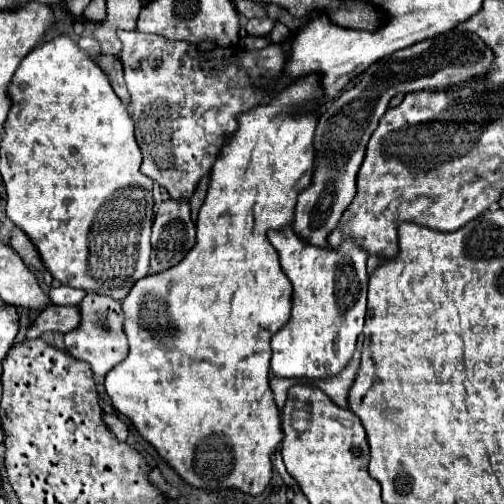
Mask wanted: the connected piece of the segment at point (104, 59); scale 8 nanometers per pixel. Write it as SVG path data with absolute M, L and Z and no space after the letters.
M102 54L98 58L94 58L94 62L108 74L116 96L124 104L128 104L130 102L130 94L128 94L126 84L124 84L124 66L122 66L122 62L118 58L114 58L114 56L102 56Z

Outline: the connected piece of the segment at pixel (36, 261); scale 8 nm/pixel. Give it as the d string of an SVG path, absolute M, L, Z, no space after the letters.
M16 228L16 230L12 232L10 246L20 254L20 258L22 258L28 266L32 266L32 268L36 268L36 270L40 270L40 272L46 272L46 268L44 268L44 264L42 264L42 260L40 260L38 250L34 248L34 244L30 242L30 238L28 238L20 228Z

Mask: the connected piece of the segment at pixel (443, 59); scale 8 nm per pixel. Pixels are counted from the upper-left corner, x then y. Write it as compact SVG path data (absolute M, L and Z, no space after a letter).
M452 28L436 38L416 42L404 50L384 56L372 64L356 82L354 88L342 92L336 100L328 102L320 112L314 148L316 168L312 184L300 192L296 204L294 232L312 246L326 248L328 234L336 228L342 212L356 196L356 174L364 160L366 144L372 132L378 128L378 120L388 108L388 102L398 92L416 92L426 88L442 88L448 84L460 84L472 76L486 74L494 62L494 52L472 32Z

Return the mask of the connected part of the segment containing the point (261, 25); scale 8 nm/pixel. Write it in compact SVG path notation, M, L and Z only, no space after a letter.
M252 18L252 20L248 20L248 22L244 24L244 30L246 30L250 36L268 36L268 32L272 30L272 26L274 26L274 22L272 22L270 18L264 18L264 20Z

